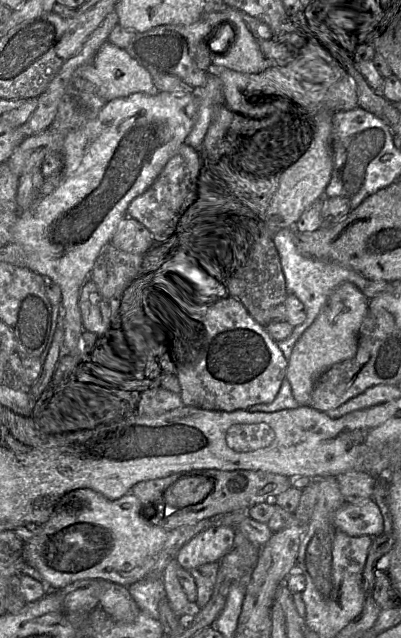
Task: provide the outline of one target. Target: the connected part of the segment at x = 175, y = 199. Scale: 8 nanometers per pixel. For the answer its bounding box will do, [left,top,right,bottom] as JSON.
[127,141,200,244]

